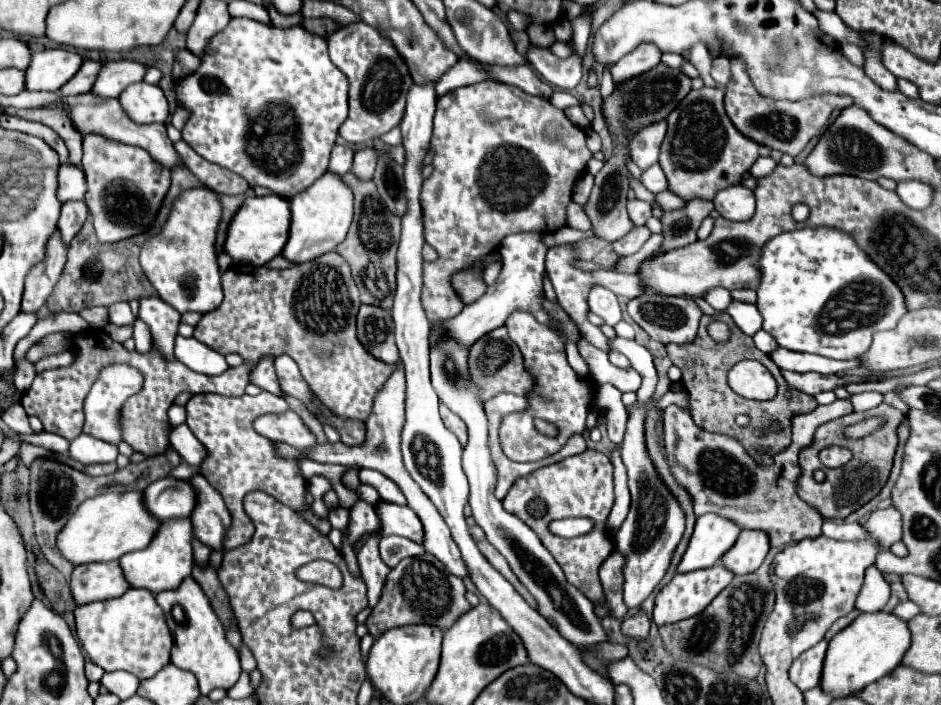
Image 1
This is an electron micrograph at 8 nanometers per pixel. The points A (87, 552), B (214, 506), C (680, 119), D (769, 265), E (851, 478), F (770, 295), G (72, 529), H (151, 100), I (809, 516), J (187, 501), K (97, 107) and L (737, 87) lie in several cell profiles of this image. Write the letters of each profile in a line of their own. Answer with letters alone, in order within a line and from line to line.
A G
B
C
D F
E
H
I
J
K
L

